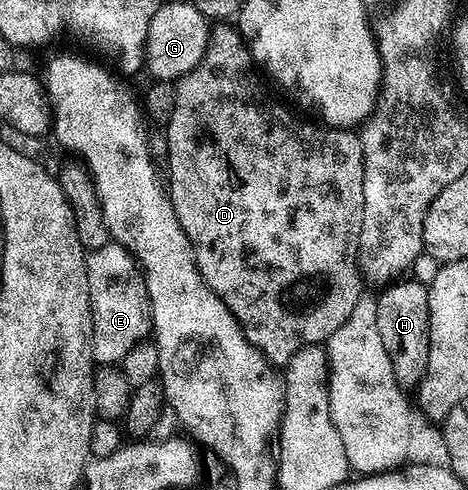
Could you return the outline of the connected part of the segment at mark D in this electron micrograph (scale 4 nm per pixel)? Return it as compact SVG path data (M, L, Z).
M218 25L210 32L210 40L204 49L204 57L200 57L200 61L195 67L177 80L176 86L176 109L172 109L172 117L164 125L166 131L166 159L170 162L170 183L168 179L168 194L170 204L174 207L176 217L180 221L180 225L184 229L184 233L188 237L188 241L194 250L194 263L198 267L198 272L204 277L204 281L212 289L212 293L216 293L216 297L220 297L220 301L224 301L226 308L238 318L238 323L246 332L246 339L249 340L254 347L259 347L263 355L275 365L285 365L302 347L312 347L315 345L325 344L332 333L336 333L336 329L340 329L340 325L344 325L344 321L348 321L348 313L352 313L352 309L356 306L356 301L364 294L364 280L362 273L358 269L358 242L360 241L360 233L362 232L362 222L364 221L364 165L362 164L362 140L353 130L343 129L341 127L332 127L323 125L321 122L309 123L306 119L297 119L288 108L282 103L277 103L272 96L266 92L266 87L262 84L263 76L260 74L259 68L256 66L254 59L250 56L250 46L246 44L242 38L241 31L234 25Z

